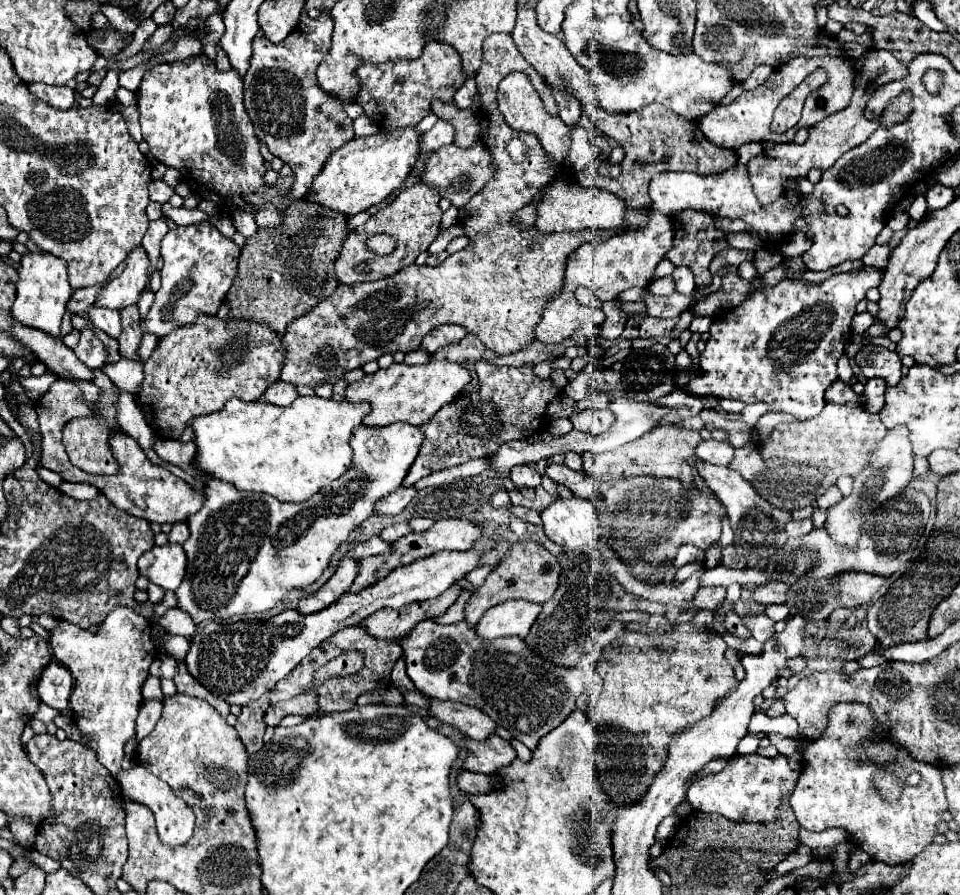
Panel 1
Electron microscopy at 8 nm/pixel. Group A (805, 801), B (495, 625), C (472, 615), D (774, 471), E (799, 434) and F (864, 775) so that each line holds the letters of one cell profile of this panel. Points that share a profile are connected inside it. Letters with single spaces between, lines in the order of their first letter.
A F
B
C
D E

